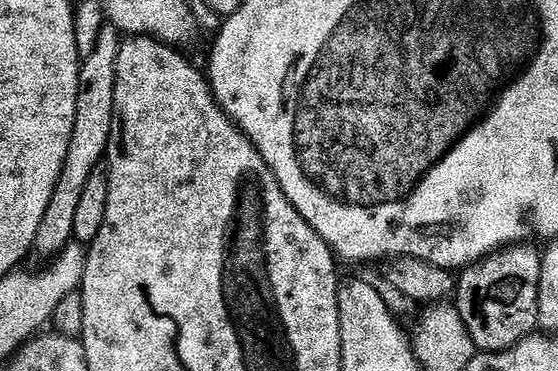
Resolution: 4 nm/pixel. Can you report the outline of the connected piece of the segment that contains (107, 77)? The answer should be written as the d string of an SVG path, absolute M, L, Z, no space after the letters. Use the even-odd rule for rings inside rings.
M105 24L97 34L97 43L93 51L88 51L81 72L81 87L77 97L77 115L73 139L69 145L69 155L65 167L57 181L57 191L53 193L53 206L43 220L41 231L37 233L37 242L52 252L60 252L69 245L73 234L73 221L77 214L73 210L57 210L59 206L77 206L81 202L81 193L89 186L89 177L97 165L102 165L110 142L115 138L115 103L117 101L117 56L123 45L122 35L116 26Z

